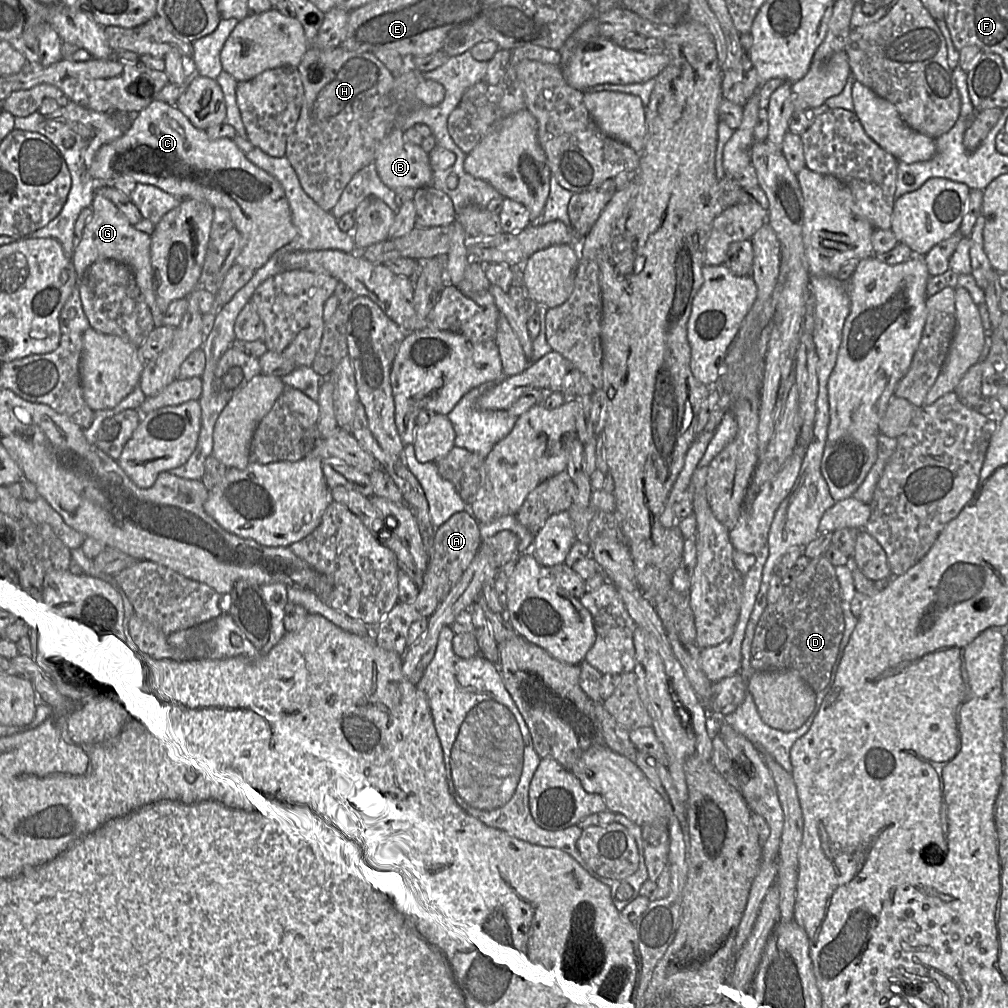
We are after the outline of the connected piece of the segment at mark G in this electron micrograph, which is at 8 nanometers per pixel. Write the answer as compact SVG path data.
M98 192L94 193L91 208L92 215L83 229L79 244L74 248L70 257L76 275L80 278L92 263L103 259L113 259L127 265L133 272L136 284L151 310L155 327L161 326L163 312L157 306L152 288L151 235L136 230L125 215Z

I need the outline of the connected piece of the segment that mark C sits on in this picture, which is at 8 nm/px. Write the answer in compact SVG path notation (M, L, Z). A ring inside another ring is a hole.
M158 98L134 115L125 133L98 149L90 167L90 174L97 184L110 184L118 177L126 177L136 183L156 186L180 199L194 199L213 208L227 209L232 217L233 227L245 241L236 263L255 271L262 267L275 251L290 244L297 237L289 203L277 179L249 161L232 138L210 139L204 130L196 128L175 105Z

